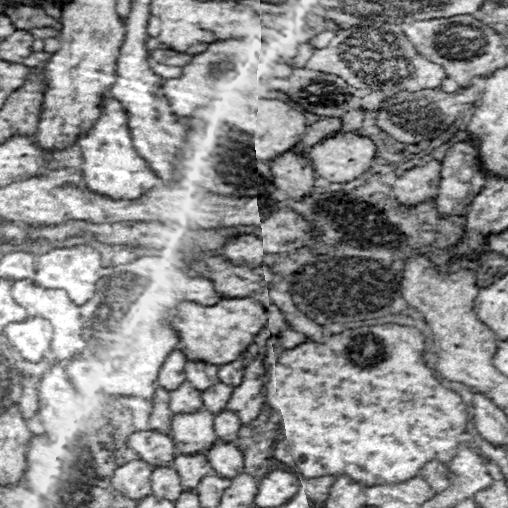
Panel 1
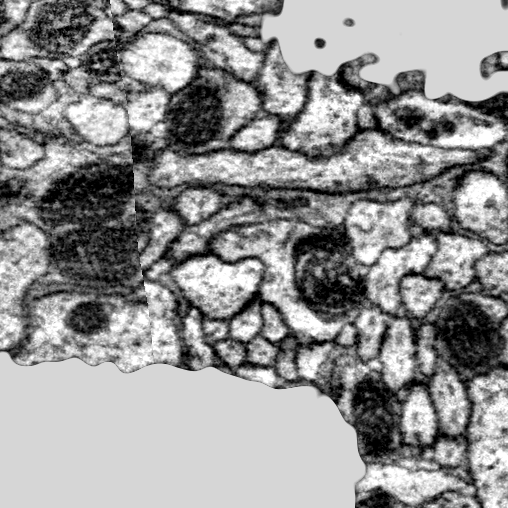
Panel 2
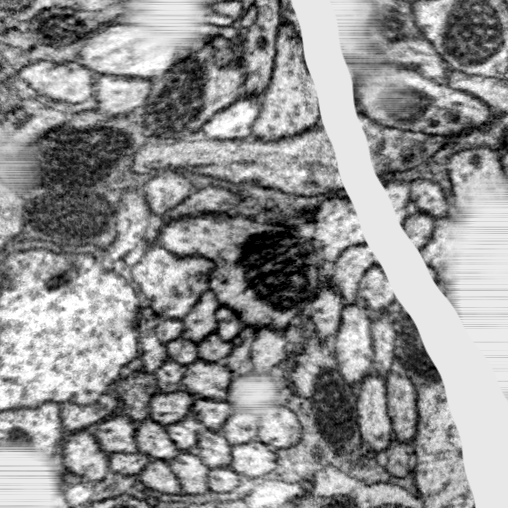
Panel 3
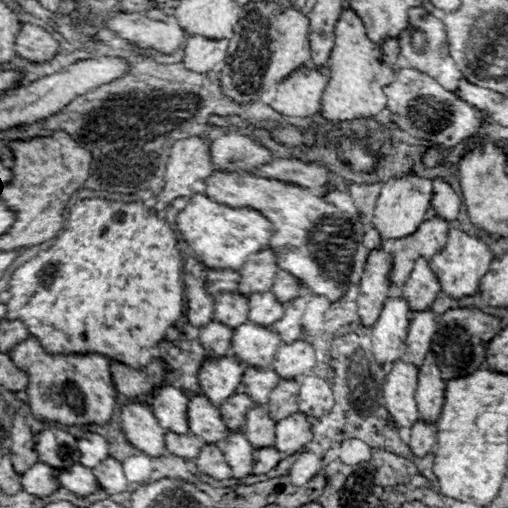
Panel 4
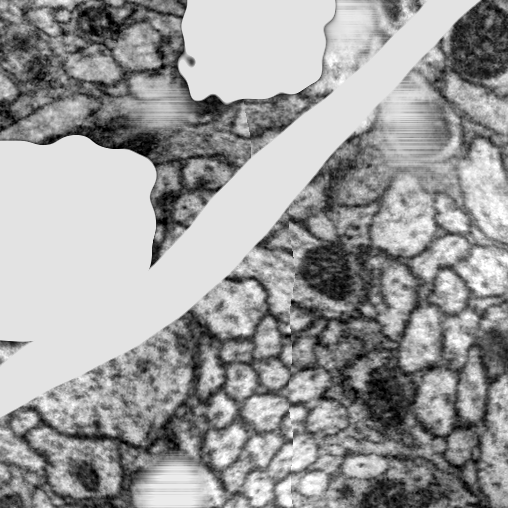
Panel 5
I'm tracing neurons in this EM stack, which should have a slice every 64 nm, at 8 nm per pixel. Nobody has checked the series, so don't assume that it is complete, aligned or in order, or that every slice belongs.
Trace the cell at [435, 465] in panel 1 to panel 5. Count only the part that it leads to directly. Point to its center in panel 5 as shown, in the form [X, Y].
[23, 421]

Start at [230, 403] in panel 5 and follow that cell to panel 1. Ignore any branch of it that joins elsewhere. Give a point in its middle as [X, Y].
[225, 426]

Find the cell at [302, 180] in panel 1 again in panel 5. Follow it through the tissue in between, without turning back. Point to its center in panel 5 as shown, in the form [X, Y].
[150, 86]

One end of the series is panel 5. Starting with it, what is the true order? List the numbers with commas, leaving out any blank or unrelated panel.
5, 4, 3, 2, 1

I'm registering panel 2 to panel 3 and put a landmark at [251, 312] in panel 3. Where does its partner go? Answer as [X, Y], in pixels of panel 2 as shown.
[298, 314]

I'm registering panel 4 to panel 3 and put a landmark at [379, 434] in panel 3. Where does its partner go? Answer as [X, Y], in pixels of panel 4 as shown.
[403, 419]

